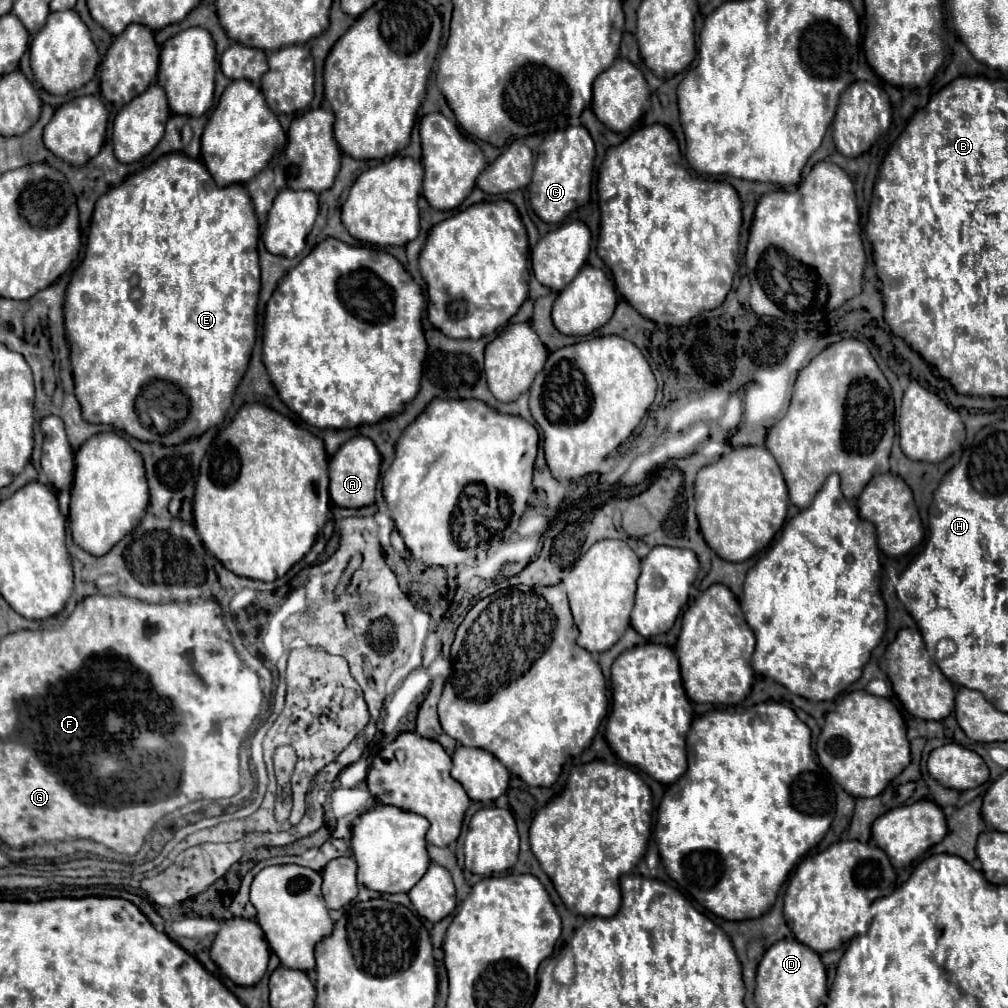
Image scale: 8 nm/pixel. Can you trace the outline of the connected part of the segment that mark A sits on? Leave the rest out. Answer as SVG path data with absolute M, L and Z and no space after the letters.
M355 436L347 440L329 462L329 478L331 478L329 494L333 502L341 508L363 508L363 506L373 504L375 486L379 480L379 466L381 466L381 456L373 440L365 436Z

